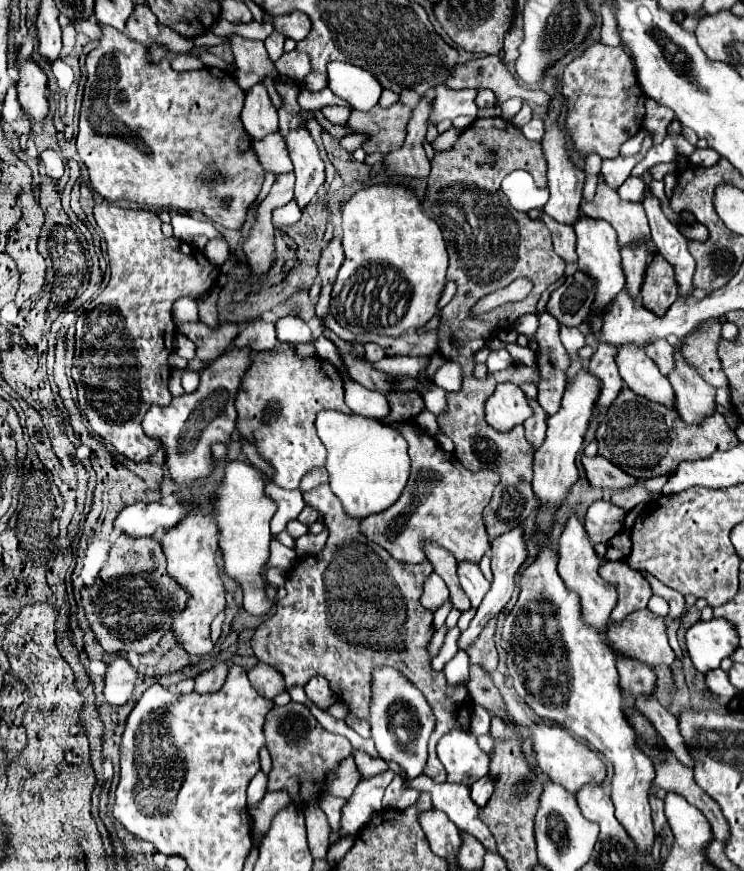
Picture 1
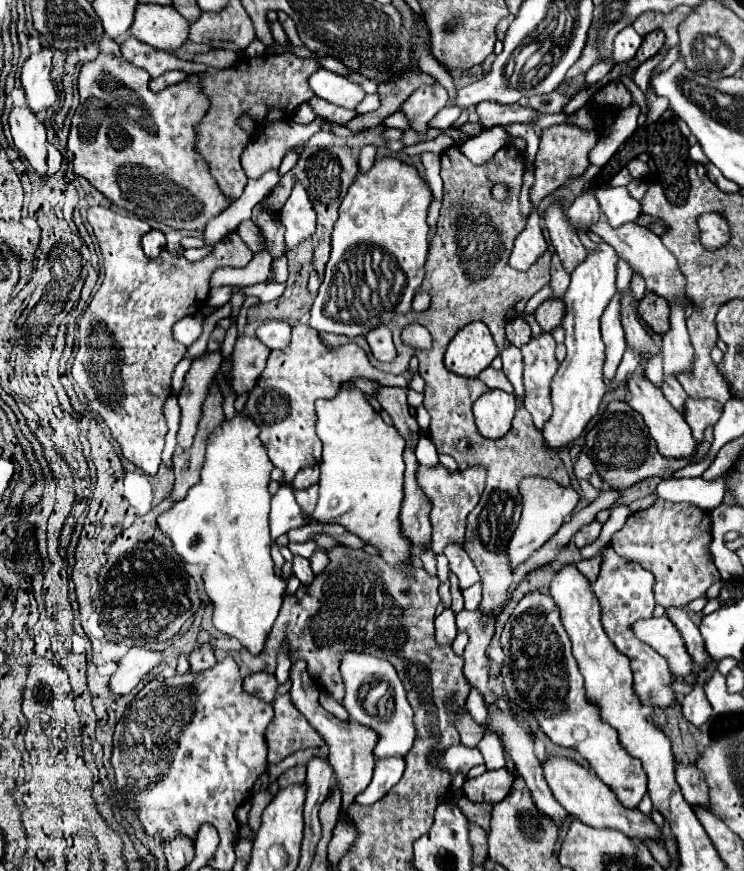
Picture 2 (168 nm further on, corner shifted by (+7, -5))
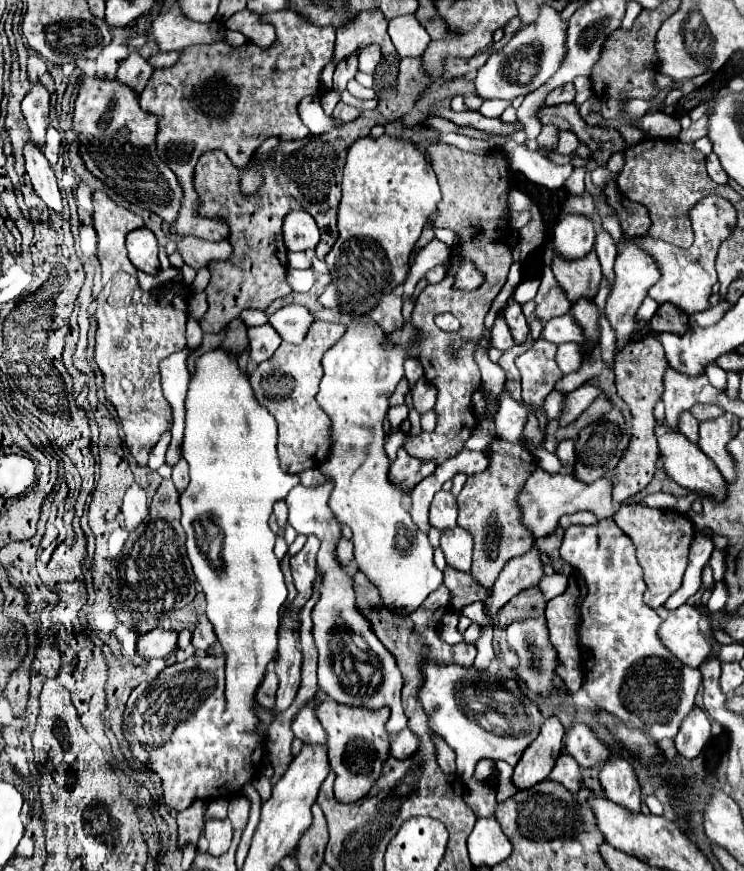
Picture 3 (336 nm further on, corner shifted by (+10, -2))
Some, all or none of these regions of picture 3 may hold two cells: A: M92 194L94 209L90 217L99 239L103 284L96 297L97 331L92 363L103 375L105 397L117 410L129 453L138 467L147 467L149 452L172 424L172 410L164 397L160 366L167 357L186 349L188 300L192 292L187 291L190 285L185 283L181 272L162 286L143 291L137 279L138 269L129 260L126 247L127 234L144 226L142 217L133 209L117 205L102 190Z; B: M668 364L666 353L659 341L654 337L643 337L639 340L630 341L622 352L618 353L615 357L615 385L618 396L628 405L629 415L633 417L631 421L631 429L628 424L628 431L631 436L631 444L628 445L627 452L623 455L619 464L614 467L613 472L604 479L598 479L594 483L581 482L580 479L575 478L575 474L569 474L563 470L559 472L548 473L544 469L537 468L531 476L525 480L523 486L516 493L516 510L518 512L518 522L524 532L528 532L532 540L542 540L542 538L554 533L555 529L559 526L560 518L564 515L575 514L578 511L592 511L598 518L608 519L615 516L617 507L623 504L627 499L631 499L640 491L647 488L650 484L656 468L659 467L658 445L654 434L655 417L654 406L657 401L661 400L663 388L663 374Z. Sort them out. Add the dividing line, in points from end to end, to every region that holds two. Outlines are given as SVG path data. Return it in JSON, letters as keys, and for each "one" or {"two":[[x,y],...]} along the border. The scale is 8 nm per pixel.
{"A":"one","B":{"two":[[609,475],[611,479],[611,499],[618,505]]}}

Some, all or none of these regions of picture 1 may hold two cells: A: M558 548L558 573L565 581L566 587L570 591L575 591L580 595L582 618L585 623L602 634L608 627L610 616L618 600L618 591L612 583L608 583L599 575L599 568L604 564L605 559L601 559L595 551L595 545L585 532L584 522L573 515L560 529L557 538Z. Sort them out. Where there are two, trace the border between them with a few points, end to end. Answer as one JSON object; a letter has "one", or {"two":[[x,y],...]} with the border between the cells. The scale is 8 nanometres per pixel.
{"A":"one"}

